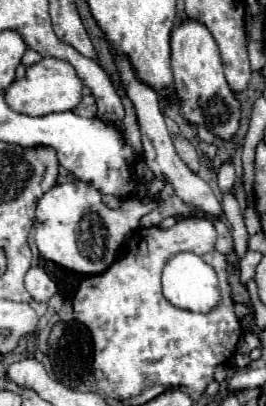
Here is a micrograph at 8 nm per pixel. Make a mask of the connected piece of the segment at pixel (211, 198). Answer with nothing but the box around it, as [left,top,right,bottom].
[117,57,223,229]

